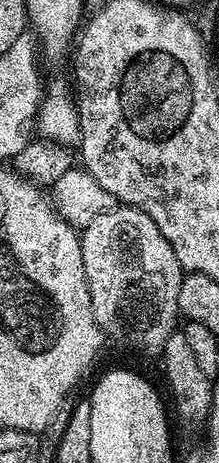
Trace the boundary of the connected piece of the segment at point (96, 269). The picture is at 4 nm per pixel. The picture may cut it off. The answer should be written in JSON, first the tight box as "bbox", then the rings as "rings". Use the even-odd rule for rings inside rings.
{"bbox":[82,205,185,355],"rings":[[[114,205],[108,211],[98,213],[90,225],[82,229],[82,267],[86,269],[86,281],[90,289],[90,305],[94,309],[94,321],[105,336],[117,339],[144,355],[163,352],[166,341],[178,330],[176,319],[181,318],[178,295],[182,289],[185,270],[180,266],[170,241],[162,237],[158,225],[136,207]]]}

